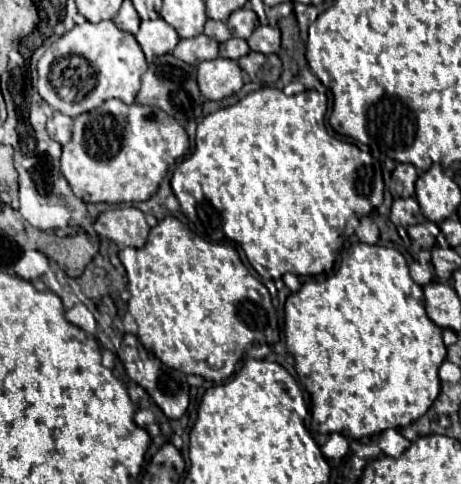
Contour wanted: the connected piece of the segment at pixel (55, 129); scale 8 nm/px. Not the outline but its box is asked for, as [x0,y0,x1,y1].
[48,112,74,144]

